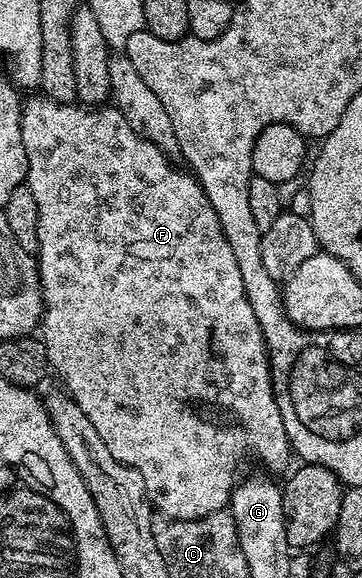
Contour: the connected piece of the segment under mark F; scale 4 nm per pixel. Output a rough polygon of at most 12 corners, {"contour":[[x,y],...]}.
{"contour":[[21,106],[39,340],[154,510],[291,458],[192,172]]}

